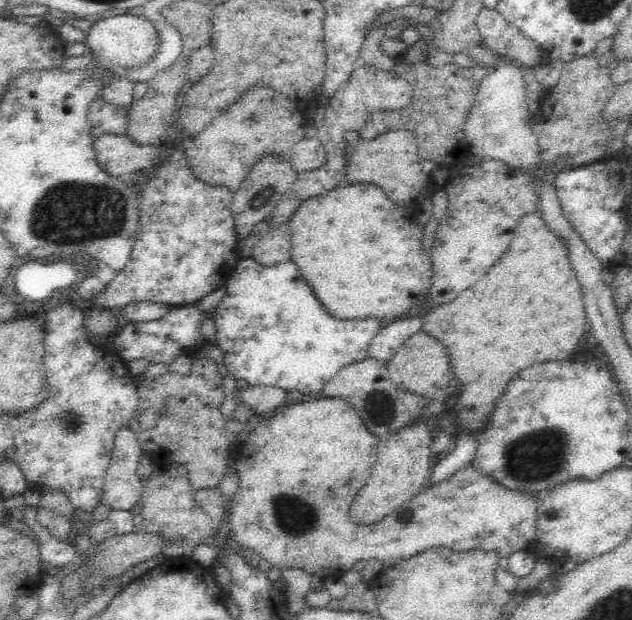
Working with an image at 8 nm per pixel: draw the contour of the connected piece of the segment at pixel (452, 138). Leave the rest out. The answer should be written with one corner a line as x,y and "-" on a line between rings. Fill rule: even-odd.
403,56
396,60
398,63
393,71
413,87
412,101
399,110
380,110
369,115
365,126
358,131
358,139
354,145
361,140
371,140
386,131
407,129
413,131
417,137
422,160
433,161
439,167
458,166
470,154
471,147
464,133
465,123
481,81
489,74
490,69
482,64
466,68
454,63
432,68
426,62
405,63

